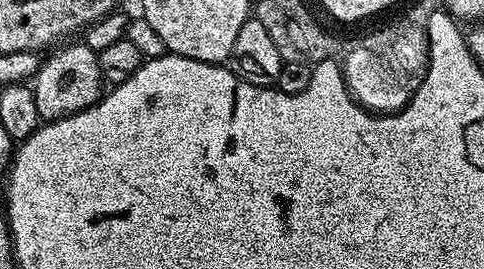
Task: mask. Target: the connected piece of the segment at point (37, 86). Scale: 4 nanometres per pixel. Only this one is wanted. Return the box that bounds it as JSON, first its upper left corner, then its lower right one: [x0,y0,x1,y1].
[30,44,102,120]

